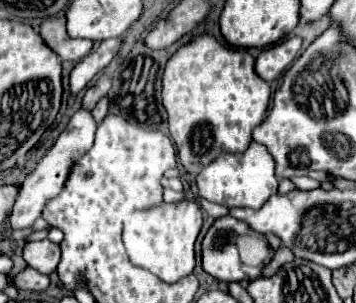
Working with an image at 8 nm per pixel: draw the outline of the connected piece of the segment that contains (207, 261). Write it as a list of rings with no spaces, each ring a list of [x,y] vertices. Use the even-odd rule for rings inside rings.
[[[232,216],[218,218],[206,232],[202,240],[202,266],[208,274],[222,282],[254,280],[260,270],[248,268],[238,256],[236,238],[240,234],[254,232],[246,222]]]

